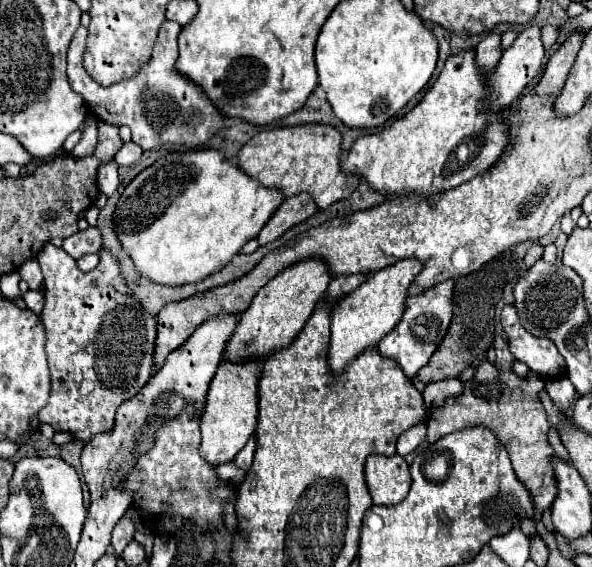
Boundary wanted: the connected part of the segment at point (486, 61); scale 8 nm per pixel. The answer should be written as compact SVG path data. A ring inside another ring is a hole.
M491 31L483 37L483 41L477 45L477 65L481 69L493 69L497 67L499 59L501 59L503 47L501 47L501 33Z

